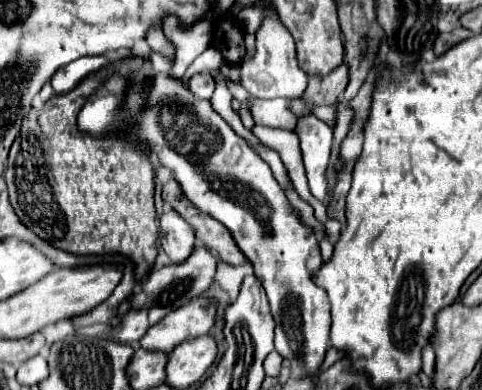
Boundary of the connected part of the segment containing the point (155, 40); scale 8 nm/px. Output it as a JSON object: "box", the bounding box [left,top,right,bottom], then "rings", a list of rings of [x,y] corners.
{"box":[145,26,175,56],"rings":[[[151,26],[151,28],[147,30],[145,40],[147,40],[147,44],[151,46],[151,50],[155,50],[155,52],[161,52],[161,54],[165,54],[165,56],[173,56],[173,54],[175,54],[173,42],[171,42],[171,40],[163,34],[163,30],[159,30],[157,26]]]}

